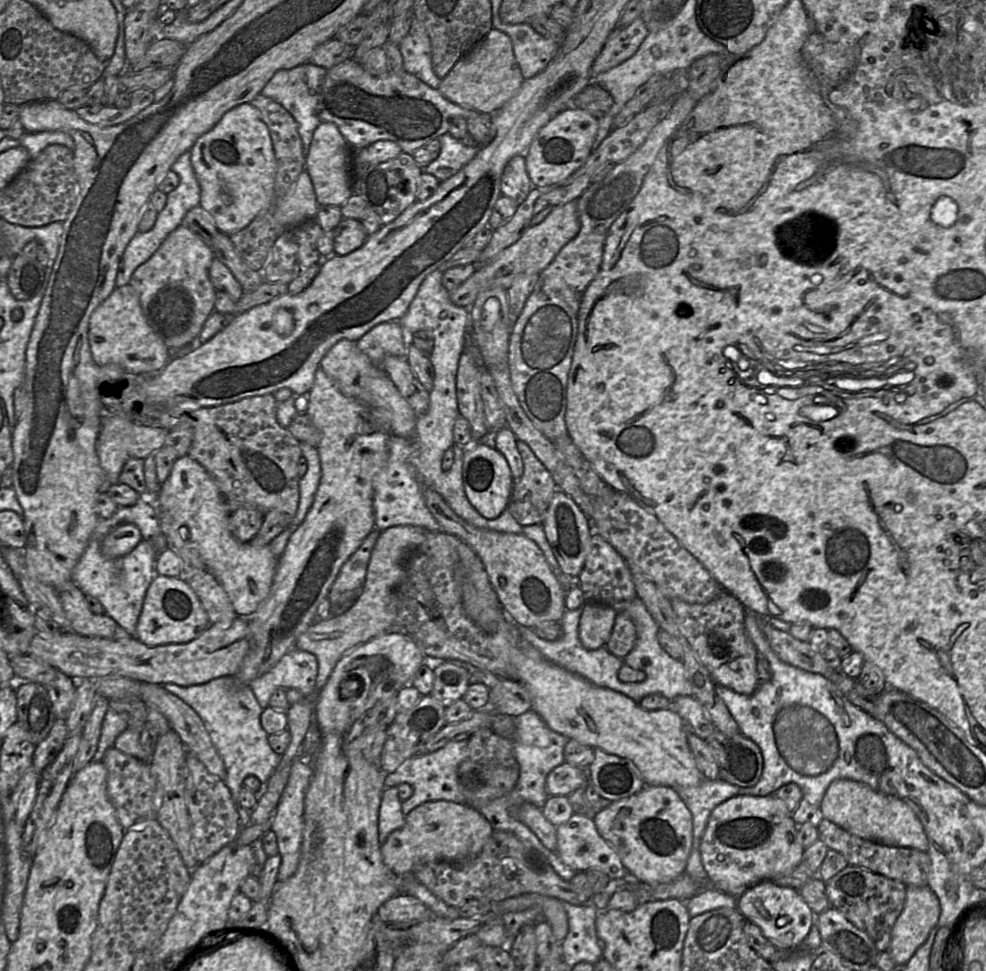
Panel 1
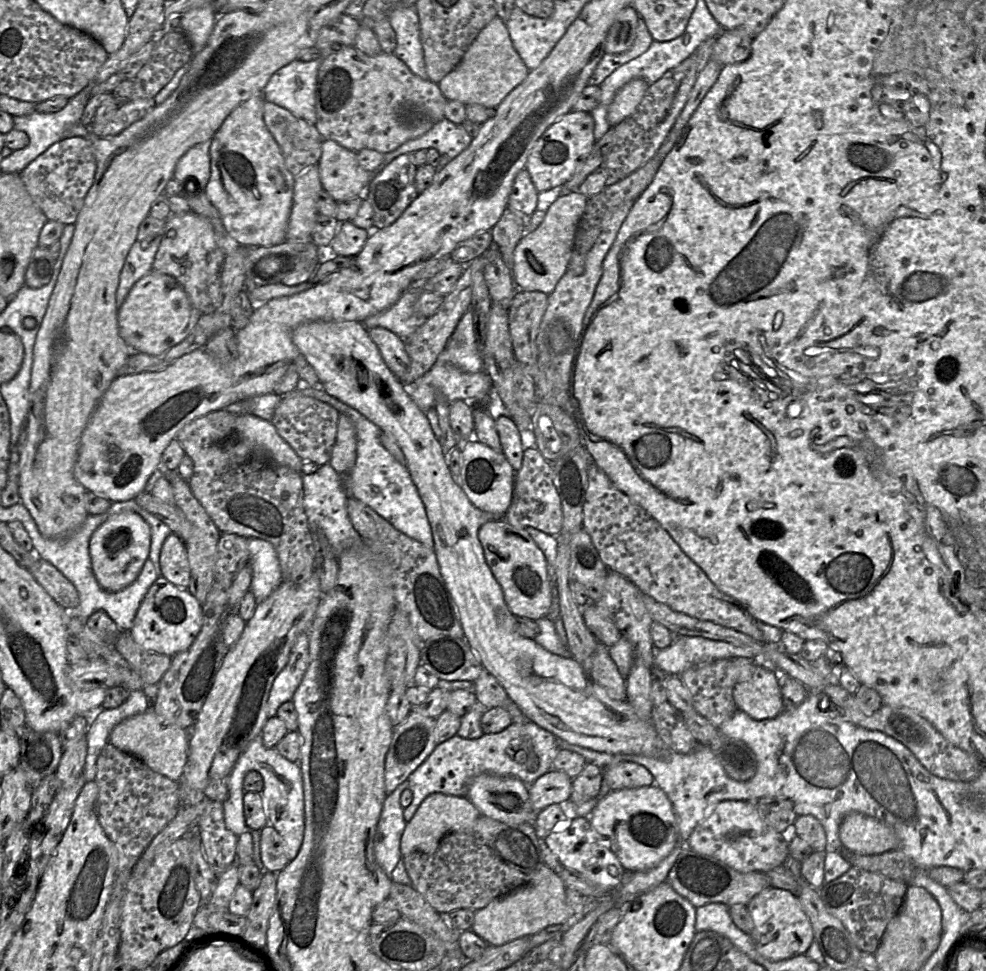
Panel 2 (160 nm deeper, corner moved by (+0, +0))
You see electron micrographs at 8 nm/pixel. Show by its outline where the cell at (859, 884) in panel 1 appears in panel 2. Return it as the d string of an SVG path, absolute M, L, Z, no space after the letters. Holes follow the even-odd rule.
M851 867L840 877L825 883L818 892L826 909L840 920L856 946L863 952L874 954L888 923L902 906L907 887L908 884L902 881Z

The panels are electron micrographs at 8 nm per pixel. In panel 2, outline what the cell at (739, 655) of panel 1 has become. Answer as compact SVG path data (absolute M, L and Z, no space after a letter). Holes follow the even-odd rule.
M757 661L750 678L738 682L733 689L737 708L755 720L777 717L785 710L777 671Z

